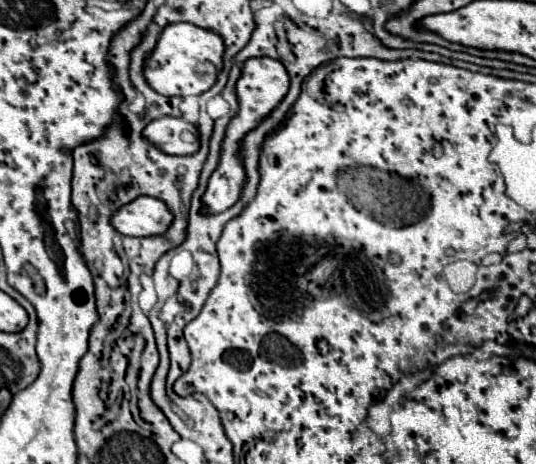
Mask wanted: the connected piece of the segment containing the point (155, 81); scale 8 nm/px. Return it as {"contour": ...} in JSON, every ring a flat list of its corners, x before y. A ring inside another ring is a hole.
{"contour":[[191,23,167,25,161,31,155,49,143,63,143,77,147,79,149,87,155,89,159,95,167,95,167,97,201,95,215,83,217,73,221,71,223,49,225,49,223,39,209,29,201,29],[201,63,207,63,207,65,203,65,199,71]]}

